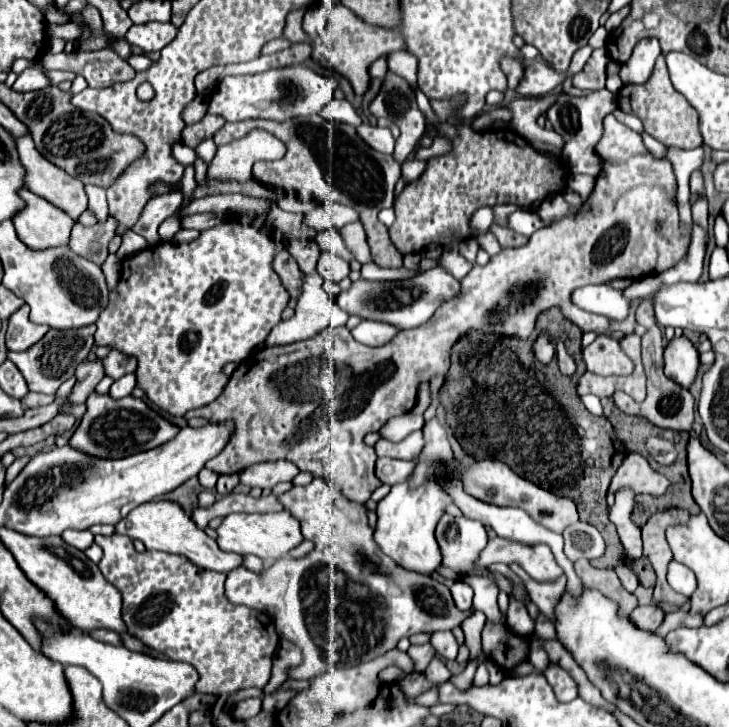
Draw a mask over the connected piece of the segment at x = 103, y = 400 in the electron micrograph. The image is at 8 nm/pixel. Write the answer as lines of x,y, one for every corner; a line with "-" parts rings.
94,390
86,398
84,404
86,404
86,412
84,412
78,428
74,430
72,438
68,440
68,446
78,448
80,452
86,452
90,456
126,458
126,456
166,444
180,430
180,426
168,422
164,416
160,416
156,410
152,410
142,398
126,396
126,398
114,400
110,394
98,394

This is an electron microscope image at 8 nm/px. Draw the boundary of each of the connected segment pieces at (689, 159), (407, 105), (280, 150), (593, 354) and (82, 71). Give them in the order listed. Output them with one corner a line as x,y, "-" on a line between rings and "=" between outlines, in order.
668,148
668,156
666,156
672,166
674,166
674,174
678,178
678,200
680,200
680,222
684,226
692,226
692,214
690,214
690,174
692,170
700,168
702,162
708,158
704,148
696,148
696,150
678,150
678,148
=
386,72
376,98
370,102
370,112
376,118
392,118
400,128
394,158
404,162
426,132
426,118
416,104
416,90
394,72
=
254,128
246,136
218,146
206,172
218,180
248,180
256,160
278,160
284,154
286,146
274,134
=
598,336
582,352
586,368
594,374
630,374
632,360
622,352
618,340
610,336
=
112,48
94,52
60,52
44,54
42,64
46,70
70,70
86,78
90,88
106,88
114,82
126,82
134,78
134,68
122,60

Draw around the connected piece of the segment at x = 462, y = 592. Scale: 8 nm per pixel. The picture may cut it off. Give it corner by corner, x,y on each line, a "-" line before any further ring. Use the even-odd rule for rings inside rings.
456,580
452,584
450,592
452,592
452,598
454,598
454,602
460,610
470,610
472,608
472,588
468,584
464,584
462,580

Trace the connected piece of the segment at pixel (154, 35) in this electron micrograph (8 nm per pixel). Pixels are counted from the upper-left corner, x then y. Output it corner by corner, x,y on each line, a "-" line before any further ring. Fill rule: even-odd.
150,22
150,24
138,24
138,26
134,24
126,32
126,42
130,42
132,46
140,46
144,52
156,52
156,50
162,50
174,36
176,36
176,28
172,22
166,22
166,24

